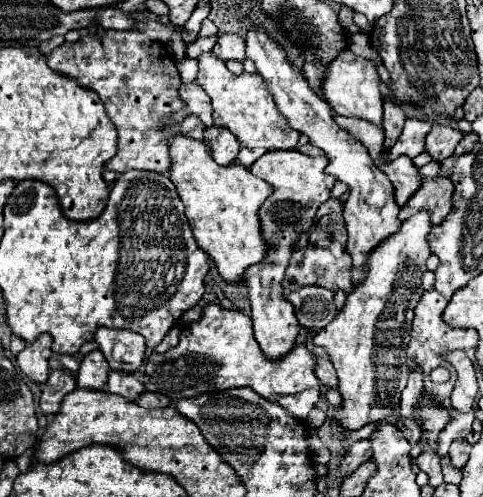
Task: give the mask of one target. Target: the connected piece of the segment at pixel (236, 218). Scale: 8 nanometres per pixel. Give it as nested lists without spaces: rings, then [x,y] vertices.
[[[177,133],[171,135],[167,143],[171,153],[169,179],[185,205],[185,217],[189,219],[197,245],[215,261],[225,281],[239,283],[245,267],[259,263],[267,249],[267,243],[259,231],[257,211],[271,195],[271,185],[259,177],[253,177],[249,169],[237,161],[231,165],[215,163],[205,141],[187,139],[187,135]]]

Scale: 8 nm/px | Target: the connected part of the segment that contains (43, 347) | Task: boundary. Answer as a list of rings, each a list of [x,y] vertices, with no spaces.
[[[49,333],[39,335],[27,349],[17,353],[17,365],[19,369],[33,379],[35,383],[45,383],[49,377],[49,357],[51,357],[51,345],[53,345],[53,337]]]

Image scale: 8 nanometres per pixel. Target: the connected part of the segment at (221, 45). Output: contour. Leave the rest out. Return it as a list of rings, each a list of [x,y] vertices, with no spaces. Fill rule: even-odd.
[[[219,35],[213,53],[221,61],[243,61],[245,59],[245,41],[239,35]]]

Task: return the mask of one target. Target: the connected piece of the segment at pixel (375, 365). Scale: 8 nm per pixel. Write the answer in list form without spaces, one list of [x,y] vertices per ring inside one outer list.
[[[419,211],[401,223],[399,231],[383,239],[365,263],[365,279],[347,293],[343,309],[335,319],[315,333],[313,343],[325,347],[337,369],[343,409],[335,413],[347,429],[361,429],[367,423],[383,421],[401,399],[409,369],[405,363],[407,337],[411,333],[413,309],[423,297],[421,277],[427,271],[425,261],[431,255],[427,237],[431,231],[431,211]]]

